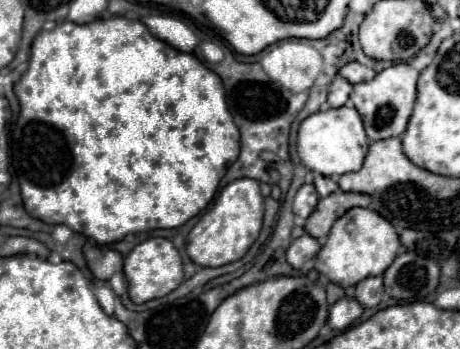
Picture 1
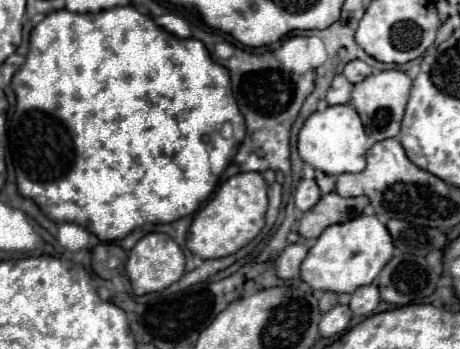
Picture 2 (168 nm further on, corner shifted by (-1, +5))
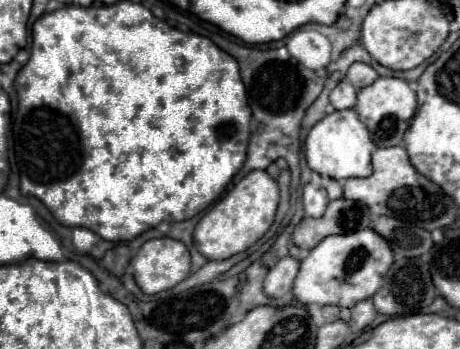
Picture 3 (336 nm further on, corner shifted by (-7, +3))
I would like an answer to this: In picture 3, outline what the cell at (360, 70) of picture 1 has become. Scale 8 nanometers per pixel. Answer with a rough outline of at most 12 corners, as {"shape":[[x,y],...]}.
{"shape":[[364,62],[348,68],[346,80],[354,88],[366,88],[378,72]]}

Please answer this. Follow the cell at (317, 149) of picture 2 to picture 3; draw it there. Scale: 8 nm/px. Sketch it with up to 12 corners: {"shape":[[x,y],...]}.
{"shape":[[354,110],[324,116],[304,157],[334,180],[372,174],[368,128]]}

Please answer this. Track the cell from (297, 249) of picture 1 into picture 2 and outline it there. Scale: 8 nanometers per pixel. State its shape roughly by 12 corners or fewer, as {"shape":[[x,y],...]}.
{"shape":[[306,244],[286,246],[276,260],[276,272],[296,278],[308,254]]}

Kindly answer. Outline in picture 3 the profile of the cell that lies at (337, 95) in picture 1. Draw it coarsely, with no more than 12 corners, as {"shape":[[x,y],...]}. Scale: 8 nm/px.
{"shape":[[342,82],[332,90],[336,110],[354,108],[356,88]]}

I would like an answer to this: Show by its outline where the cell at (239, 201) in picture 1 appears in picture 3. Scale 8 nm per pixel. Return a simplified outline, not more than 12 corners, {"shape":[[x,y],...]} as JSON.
{"shape":[[252,170],[196,224],[194,246],[226,260],[274,222],[278,184]]}

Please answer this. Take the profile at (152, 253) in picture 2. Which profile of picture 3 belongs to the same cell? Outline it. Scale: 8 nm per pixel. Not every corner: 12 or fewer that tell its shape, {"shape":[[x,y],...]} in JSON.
{"shape":[[174,238],[142,244],[130,264],[142,292],[174,288],[190,252]]}

